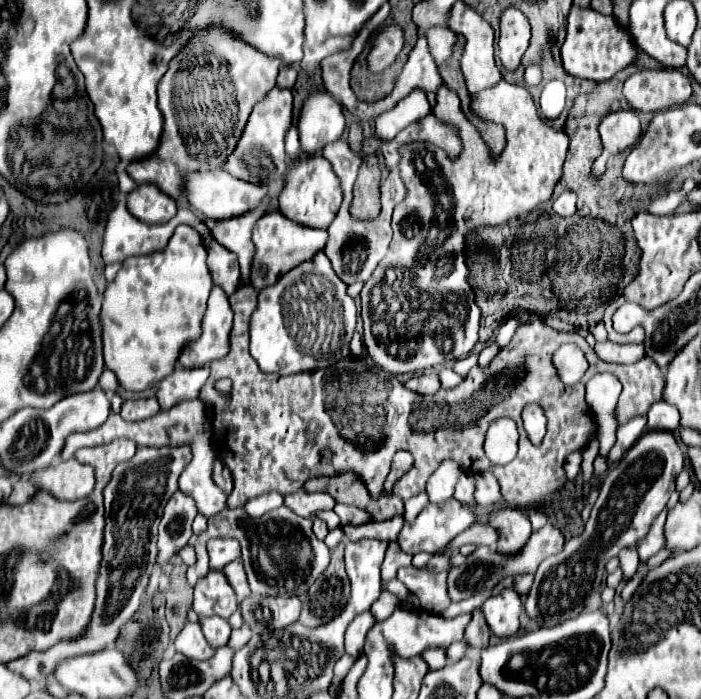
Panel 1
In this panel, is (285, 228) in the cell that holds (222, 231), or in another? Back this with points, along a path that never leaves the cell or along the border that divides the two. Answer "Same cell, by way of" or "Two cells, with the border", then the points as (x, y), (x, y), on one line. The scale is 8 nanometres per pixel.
Two cells, with the border (249, 282), (250, 268), (254, 259), (254, 245), (251, 239), (252, 230), (255, 223), (269, 209)

